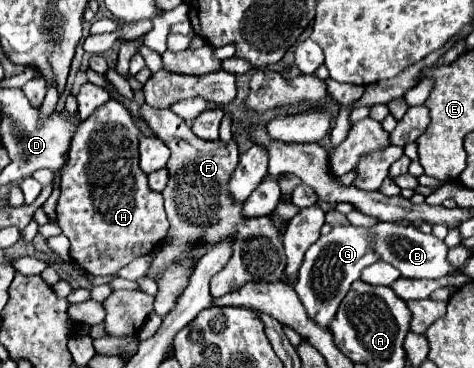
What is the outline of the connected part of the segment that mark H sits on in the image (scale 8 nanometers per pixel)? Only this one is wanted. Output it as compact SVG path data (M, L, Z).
M109 99L109 103L103 103L101 107L97 107L77 129L77 135L73 137L71 149L69 149L69 161L65 163L63 171L61 171L61 195L59 195L59 227L61 231L69 237L71 241L71 257L89 273L93 275L115 275L119 269L123 269L125 265L129 265L133 259L137 259L139 255L147 253L159 239L163 239L169 231L169 221L163 209L163 195L157 191L151 191L149 183L147 183L147 175L141 171L139 167L139 153L137 153L137 143L139 143L139 129L133 125L129 111L117 101L117 99Z

